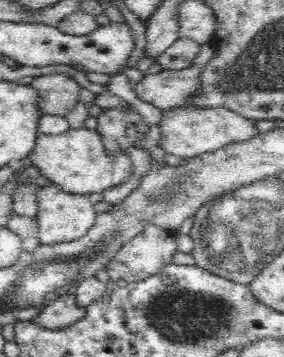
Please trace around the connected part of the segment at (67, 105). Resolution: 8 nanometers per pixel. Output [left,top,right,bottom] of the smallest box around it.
[30,73,80,116]

